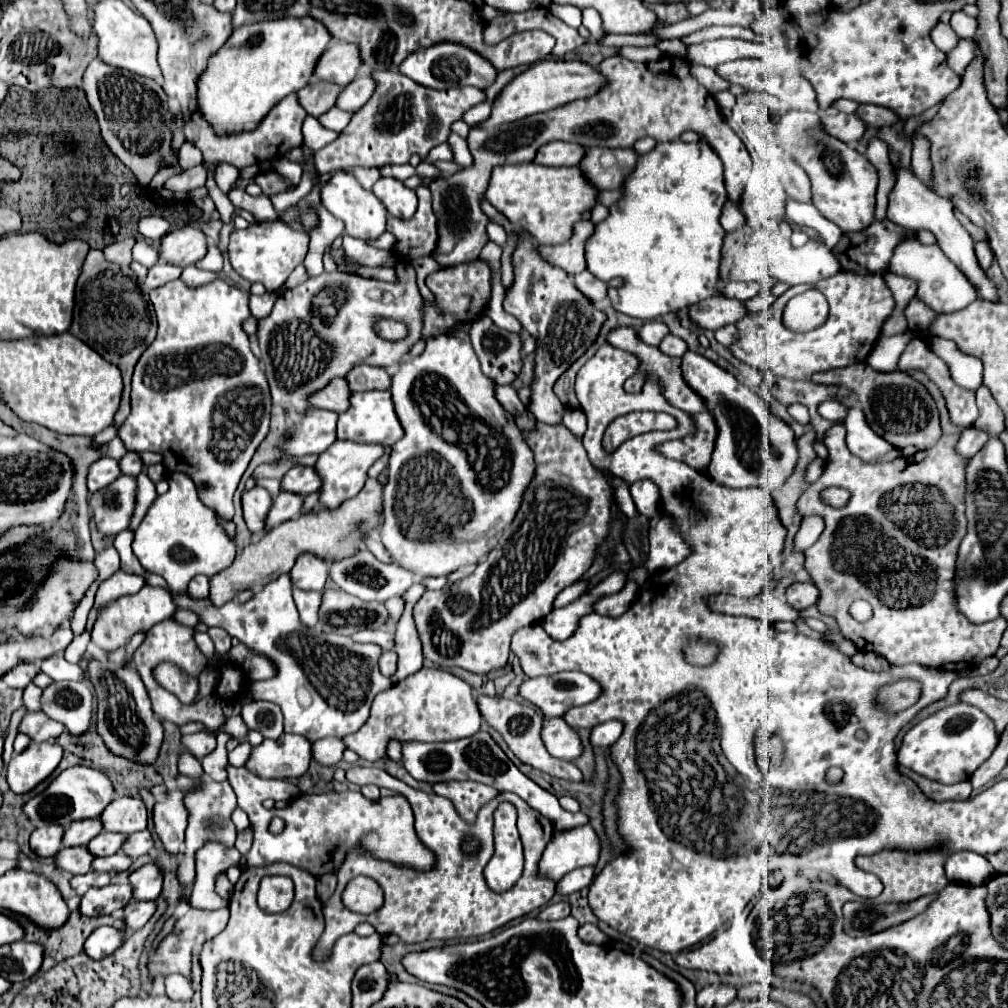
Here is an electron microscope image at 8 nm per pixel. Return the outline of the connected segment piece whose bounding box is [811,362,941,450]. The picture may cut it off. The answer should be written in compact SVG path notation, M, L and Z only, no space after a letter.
M857 362L845 368L835 368L827 372L817 372L811 376L817 384L841 384L847 386L867 416L869 426L881 436L887 438L895 448L917 446L919 450L927 450L935 446L941 438L941 424L939 424L939 410L933 396L927 388L911 378L907 372L893 370L893 372L877 372L867 362Z

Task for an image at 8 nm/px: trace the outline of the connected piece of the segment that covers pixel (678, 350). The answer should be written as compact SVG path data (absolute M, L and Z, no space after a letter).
M667 334L667 338L663 338L663 342L659 344L659 348L667 354L667 356L683 356L687 352L687 342L673 336L673 334Z

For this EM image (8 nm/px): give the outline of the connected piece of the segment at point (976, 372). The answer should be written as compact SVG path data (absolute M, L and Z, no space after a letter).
M934 337L930 341L930 347L939 356L949 364L951 370L951 378L963 386L963 388L971 388L975 390L981 384L983 378L983 364L977 356L965 354L961 352L953 341L942 338Z

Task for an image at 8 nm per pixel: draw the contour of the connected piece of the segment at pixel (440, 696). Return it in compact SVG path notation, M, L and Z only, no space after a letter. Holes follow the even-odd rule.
M421 668L417 674L391 686L383 694L377 694L371 706L371 718L365 726L343 738L347 748L357 752L363 760L377 762L387 756L391 740L403 742L449 742L477 734L481 728L481 712L473 688L451 672L437 668ZM393 718L401 718L401 724L391 726Z

